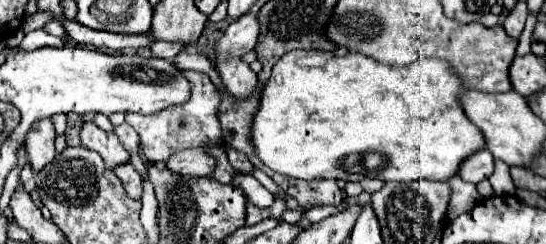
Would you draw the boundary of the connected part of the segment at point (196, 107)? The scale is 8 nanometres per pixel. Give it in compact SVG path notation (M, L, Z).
M184 72L192 82L192 96L186 104L166 108L164 112L142 116L142 114L126 114L126 122L138 132L140 148L150 162L166 162L168 156L182 148L196 148L204 144L218 144L222 140L222 130L218 122L218 106L220 94L208 74L202 72Z

